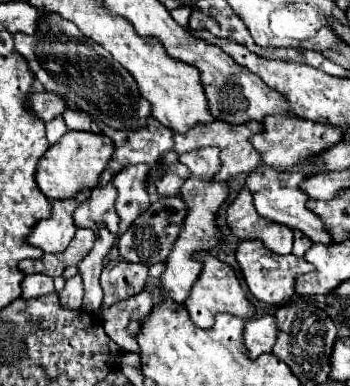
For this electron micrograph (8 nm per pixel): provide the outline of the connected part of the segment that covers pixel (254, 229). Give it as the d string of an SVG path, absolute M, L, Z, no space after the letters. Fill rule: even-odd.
M241 189L235 201L227 207L227 225L237 239L261 241L273 253L285 255L293 249L293 231L285 225L265 221L253 209L253 199L247 189Z

